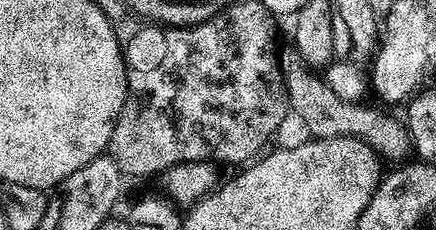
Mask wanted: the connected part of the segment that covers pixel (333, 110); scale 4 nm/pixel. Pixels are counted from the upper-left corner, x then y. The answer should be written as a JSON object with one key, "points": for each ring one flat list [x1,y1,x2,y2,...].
{"points":[[294,51,282,53,280,68,286,82,288,109,303,122,310,137,323,139,357,136,371,145,384,159,401,160,412,153,412,140,407,135,402,117,391,119,389,113,371,108,369,104,345,102,328,88,322,77,317,78,318,75]]}

